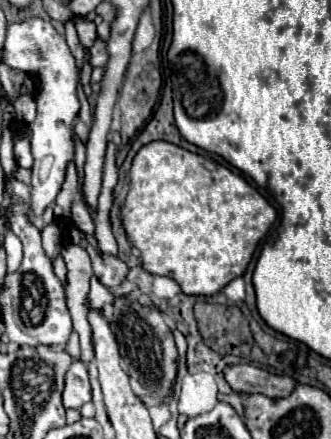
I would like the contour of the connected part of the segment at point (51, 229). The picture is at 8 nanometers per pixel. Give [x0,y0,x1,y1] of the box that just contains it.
[43,222,65,282]

